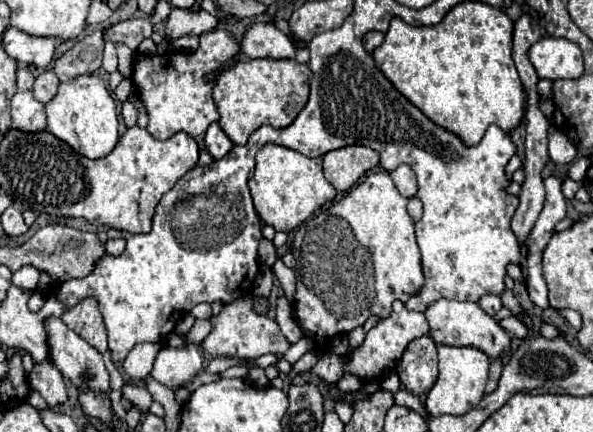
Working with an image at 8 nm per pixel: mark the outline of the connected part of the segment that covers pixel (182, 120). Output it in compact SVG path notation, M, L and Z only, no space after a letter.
M216 29L200 35L200 47L196 51L172 51L172 55L136 53L132 85L148 113L148 133L162 141L170 139L178 131L184 131L190 137L204 135L210 123L220 119L212 97L216 79L208 79L208 75L216 75L230 67L238 51L240 43L236 37L226 29Z

